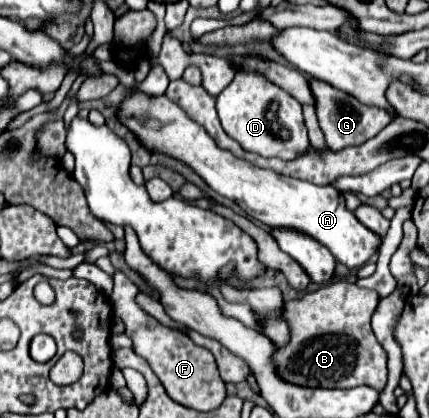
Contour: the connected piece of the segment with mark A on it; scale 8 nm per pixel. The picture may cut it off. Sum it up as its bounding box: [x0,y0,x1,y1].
[117,88,381,268]

